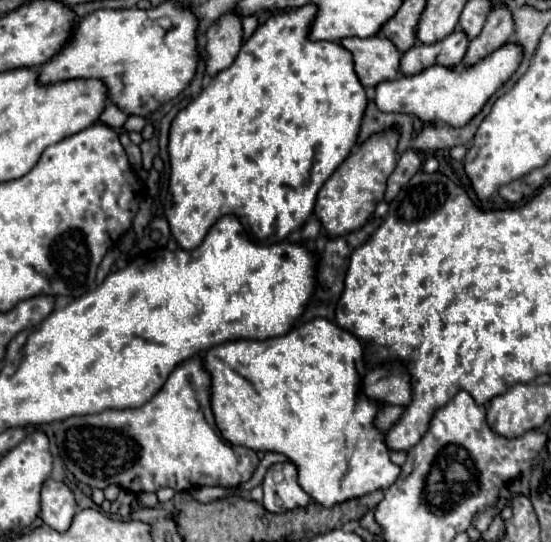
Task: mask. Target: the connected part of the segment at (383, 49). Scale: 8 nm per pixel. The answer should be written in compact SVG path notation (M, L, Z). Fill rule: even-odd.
M343 38L341 46L353 54L355 72L363 86L377 86L379 82L401 76L401 52L387 38Z

